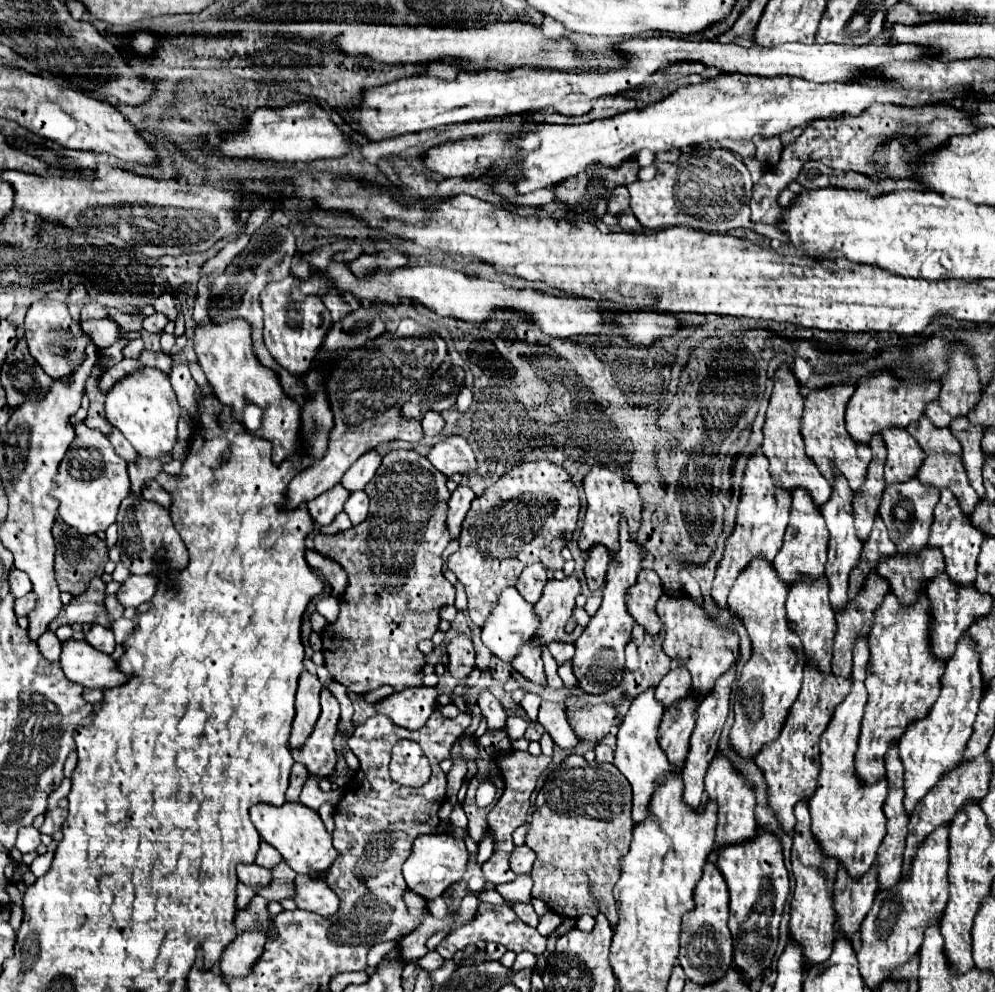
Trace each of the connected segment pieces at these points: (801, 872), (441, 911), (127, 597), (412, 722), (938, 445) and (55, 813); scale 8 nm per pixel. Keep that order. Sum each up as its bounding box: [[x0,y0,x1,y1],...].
[[791,801,839,969],[427,896,448,918],[117,575,159,607],[375,687,439,731],[907,415,961,455],[41,807,67,835]]

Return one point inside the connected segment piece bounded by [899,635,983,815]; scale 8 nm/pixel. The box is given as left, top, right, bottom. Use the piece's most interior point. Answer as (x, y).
(930, 749)

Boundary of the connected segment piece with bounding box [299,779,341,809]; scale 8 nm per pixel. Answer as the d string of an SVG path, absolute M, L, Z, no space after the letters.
M311 779L305 783L305 787L303 787L303 791L301 791L301 797L299 797L299 801L301 801L305 807L309 807L309 809L319 809L325 801L337 803L339 799L341 799L339 793L323 793L323 791L319 789L319 783L317 783L317 781L311 781Z

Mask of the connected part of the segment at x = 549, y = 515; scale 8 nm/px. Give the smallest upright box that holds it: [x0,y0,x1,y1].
[447,459,579,627]

